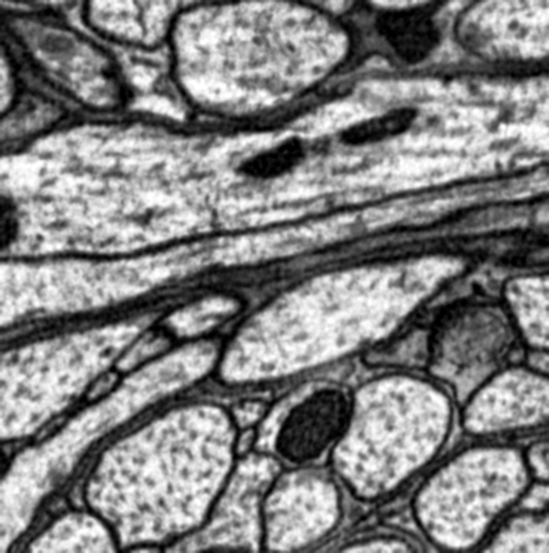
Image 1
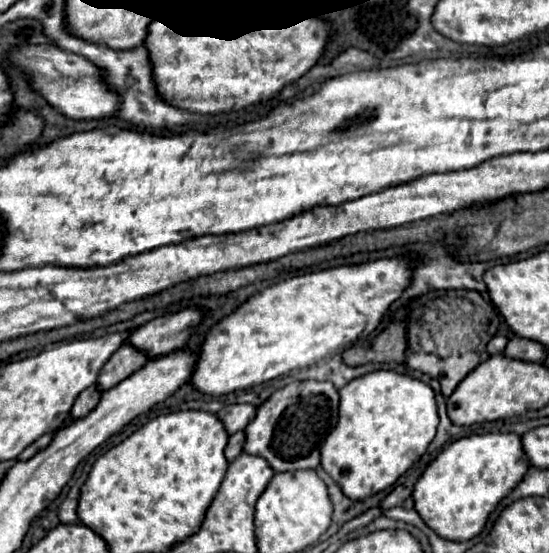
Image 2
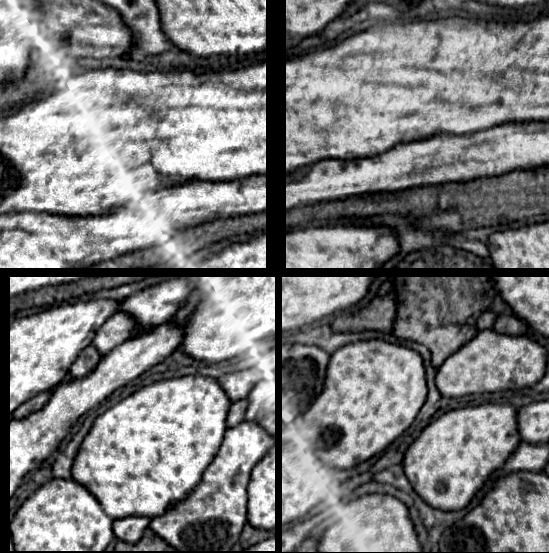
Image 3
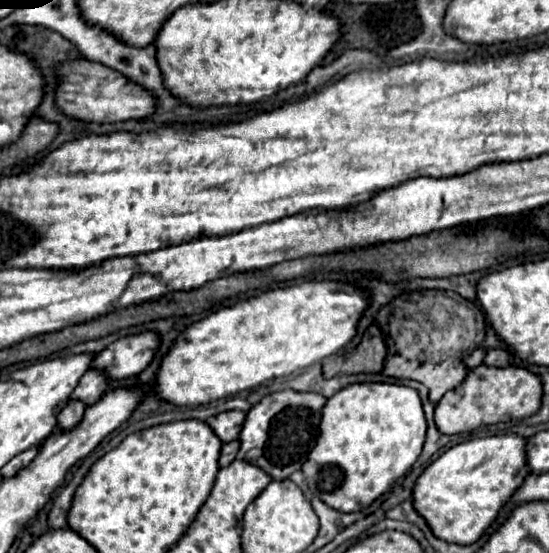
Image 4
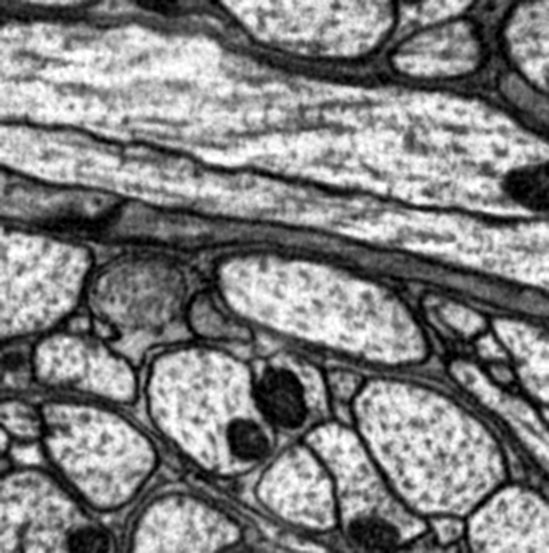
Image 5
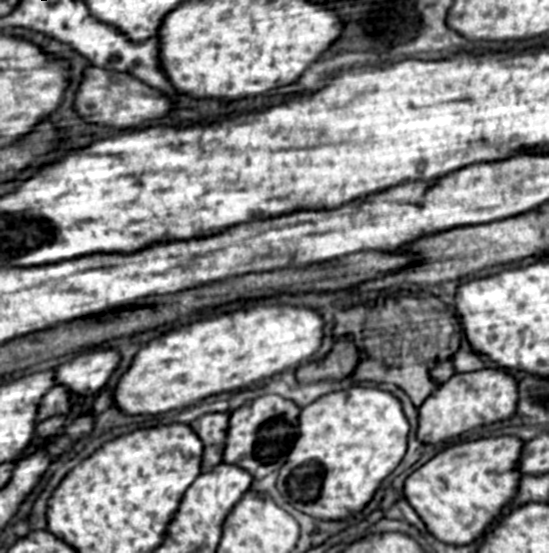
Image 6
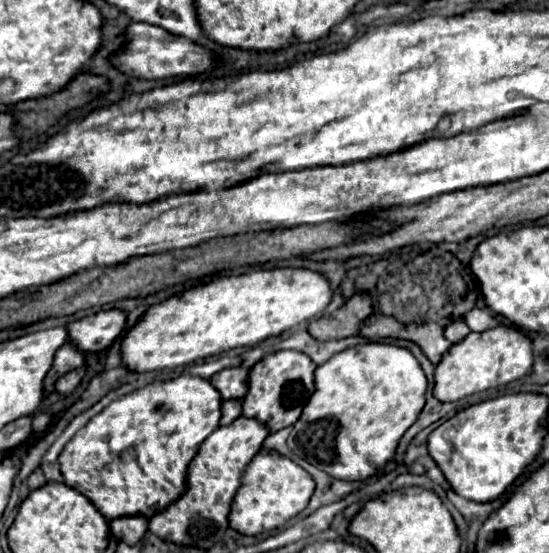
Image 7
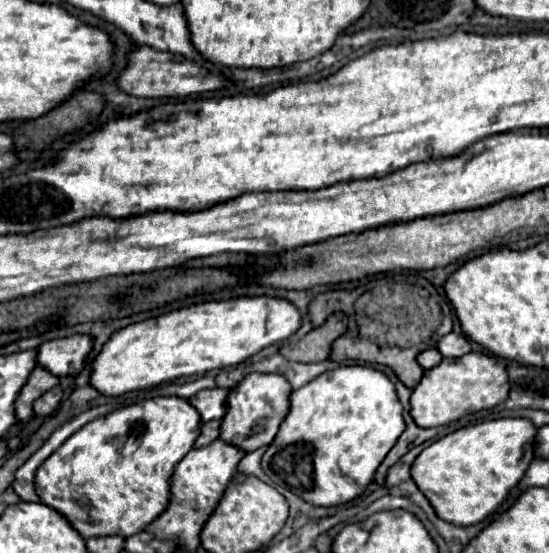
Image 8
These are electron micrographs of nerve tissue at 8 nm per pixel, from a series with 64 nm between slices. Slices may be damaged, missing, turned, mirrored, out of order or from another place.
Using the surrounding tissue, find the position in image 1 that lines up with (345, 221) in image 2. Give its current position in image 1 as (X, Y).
(365, 225)

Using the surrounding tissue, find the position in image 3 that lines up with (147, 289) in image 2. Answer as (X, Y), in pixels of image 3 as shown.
(142, 242)

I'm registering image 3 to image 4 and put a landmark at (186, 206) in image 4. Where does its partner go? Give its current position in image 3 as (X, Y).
(182, 147)

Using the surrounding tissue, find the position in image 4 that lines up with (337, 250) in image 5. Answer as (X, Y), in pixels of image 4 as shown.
(227, 291)

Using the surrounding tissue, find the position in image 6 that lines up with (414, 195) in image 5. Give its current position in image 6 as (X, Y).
(137, 240)

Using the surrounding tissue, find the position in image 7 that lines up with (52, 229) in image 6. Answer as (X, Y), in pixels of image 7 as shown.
(75, 181)

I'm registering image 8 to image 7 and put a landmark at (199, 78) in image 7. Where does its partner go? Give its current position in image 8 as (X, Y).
(184, 98)

